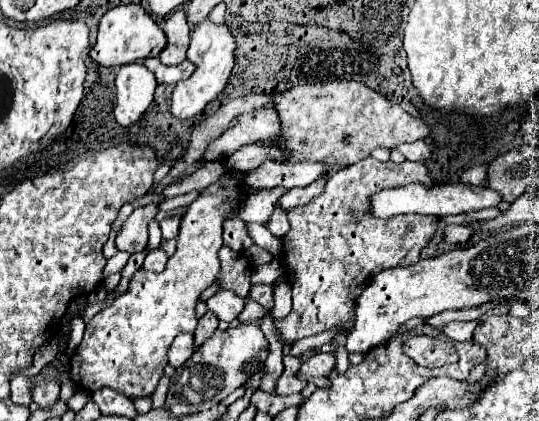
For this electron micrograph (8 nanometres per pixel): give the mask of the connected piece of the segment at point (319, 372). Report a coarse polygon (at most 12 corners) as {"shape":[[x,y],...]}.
{"shape":[[316,354],[302,364],[298,376],[318,388],[330,388],[334,354]]}

